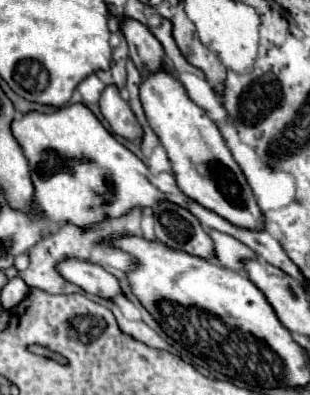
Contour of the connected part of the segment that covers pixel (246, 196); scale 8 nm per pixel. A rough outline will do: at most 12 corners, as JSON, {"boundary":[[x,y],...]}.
{"boundary":[[172,71],[140,97],[182,193],[240,229],[264,215]]}

